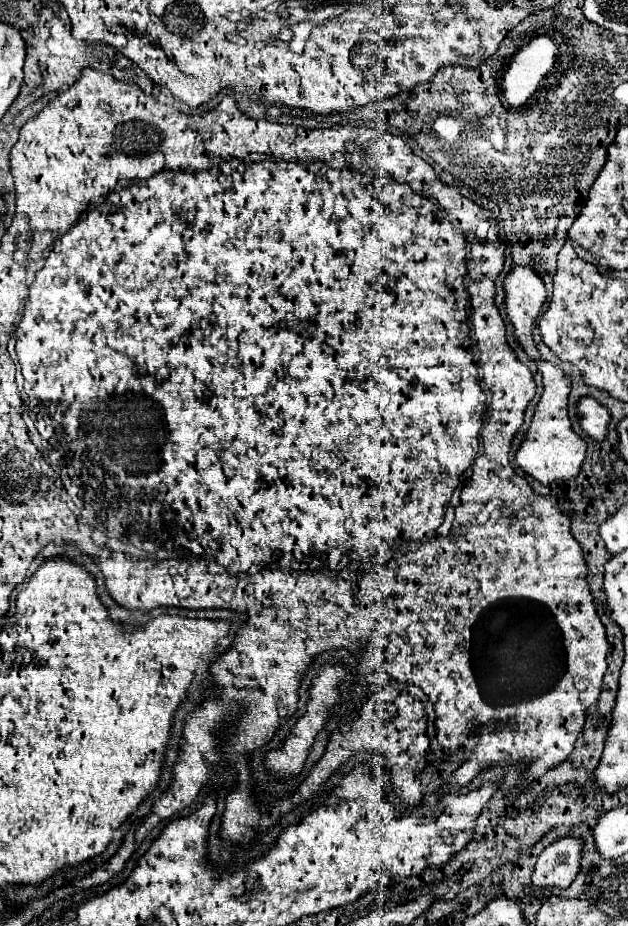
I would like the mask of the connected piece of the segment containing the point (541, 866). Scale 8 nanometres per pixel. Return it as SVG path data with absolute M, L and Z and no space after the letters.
M564 836L552 842L544 852L538 856L536 870L532 874L532 884L546 888L558 886L568 888L576 874L580 872L580 858L582 858L582 838Z

